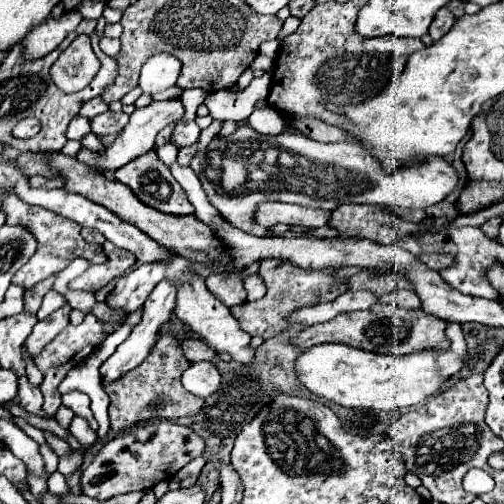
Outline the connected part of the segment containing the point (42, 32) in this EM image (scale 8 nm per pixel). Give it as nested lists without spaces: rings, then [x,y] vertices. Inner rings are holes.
[[[64,11],[60,19],[46,19],[46,23],[34,27],[34,31],[26,35],[26,41],[22,41],[22,59],[40,59],[42,55],[48,55],[80,25],[80,21],[80,11]]]

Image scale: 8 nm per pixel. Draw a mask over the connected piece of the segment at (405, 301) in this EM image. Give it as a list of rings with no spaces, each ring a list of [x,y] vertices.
[[[398,290],[394,294],[384,295],[378,299],[380,304],[393,304],[405,309],[421,308],[421,302],[418,296],[409,290]]]

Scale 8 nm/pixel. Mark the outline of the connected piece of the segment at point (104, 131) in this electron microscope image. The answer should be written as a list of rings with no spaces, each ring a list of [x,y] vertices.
[[[106,111],[106,113],[96,115],[90,121],[90,127],[92,127],[92,133],[96,133],[96,135],[108,135],[108,133],[120,133],[126,123],[128,123],[126,113],[122,113],[122,111],[120,113]]]

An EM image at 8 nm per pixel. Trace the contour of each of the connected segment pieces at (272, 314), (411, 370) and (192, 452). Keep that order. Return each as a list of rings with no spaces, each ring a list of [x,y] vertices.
[[[264,259],[260,263],[258,275],[264,279],[268,293],[254,303],[242,303],[242,305],[234,306],[233,316],[238,319],[238,323],[242,325],[242,329],[248,335],[258,335],[262,339],[276,337],[288,327],[286,317],[292,311],[296,311],[298,307],[316,305],[322,301],[334,301],[338,295],[348,291],[346,283],[342,283],[334,275],[334,271],[336,269],[332,269],[332,267],[328,267],[326,271],[306,271],[306,269],[300,269],[300,267],[280,261],[280,259]]]
[[[322,343],[306,349],[296,359],[298,381],[316,397],[324,397],[348,409],[380,409],[396,411],[422,403],[426,397],[438,393],[444,377],[436,375],[436,355],[434,351],[420,351],[416,355],[390,357],[366,353],[362,349]]]
[[[170,421],[136,425],[128,433],[102,445],[90,465],[82,471],[80,491],[92,499],[106,501],[122,493],[152,489],[156,483],[172,479],[186,463],[200,457],[204,449],[204,441],[188,427]]]

